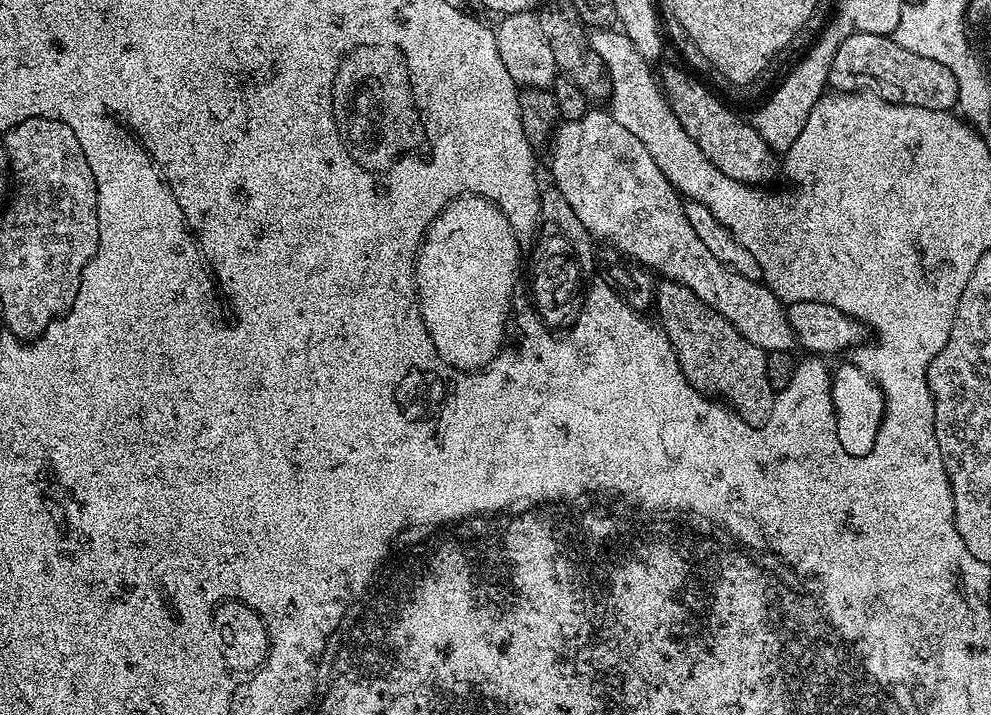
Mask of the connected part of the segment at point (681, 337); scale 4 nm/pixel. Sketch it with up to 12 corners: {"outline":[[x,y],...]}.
{"outline":[[656,285],[680,373],[745,426],[772,416],[766,354],[694,290]]}

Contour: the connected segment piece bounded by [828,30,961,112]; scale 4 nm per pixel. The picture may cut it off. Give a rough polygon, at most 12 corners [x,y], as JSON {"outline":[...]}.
{"outline":[[857,30],[838,46],[837,93],[877,84],[885,100],[955,109],[958,82],[891,35]]}

